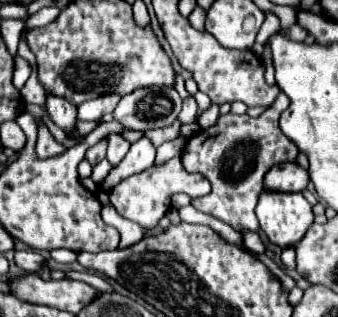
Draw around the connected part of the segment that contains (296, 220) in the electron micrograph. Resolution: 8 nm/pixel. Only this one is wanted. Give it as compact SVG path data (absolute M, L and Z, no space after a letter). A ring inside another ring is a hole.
M262 191L256 217L270 243L282 249L294 247L314 223L312 205L302 193Z

